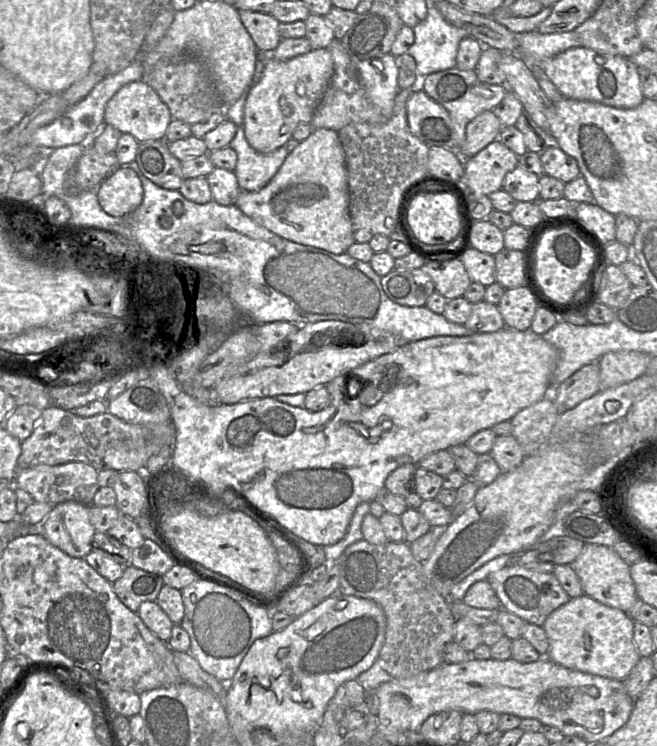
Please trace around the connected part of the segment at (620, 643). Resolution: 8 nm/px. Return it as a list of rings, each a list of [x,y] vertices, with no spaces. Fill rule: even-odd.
[[[587,595],[571,598],[554,610],[542,626],[549,640],[549,650],[544,658],[567,669],[589,673],[614,680],[624,680],[641,656],[634,643],[634,620],[622,610],[607,606]]]

